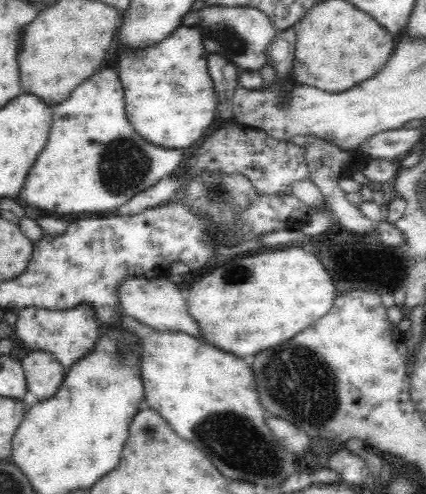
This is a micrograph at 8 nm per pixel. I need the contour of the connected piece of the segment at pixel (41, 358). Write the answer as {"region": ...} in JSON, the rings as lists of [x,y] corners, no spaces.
{"region":[[[35,350],[23,357],[22,368],[26,375],[26,390],[39,400],[52,398],[62,384],[66,369],[53,355]]]}

